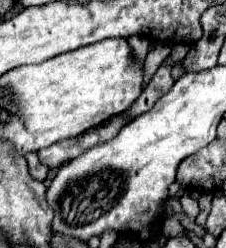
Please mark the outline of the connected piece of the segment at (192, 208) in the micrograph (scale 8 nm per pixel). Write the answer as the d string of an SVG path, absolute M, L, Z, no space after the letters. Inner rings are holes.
M184 194L179 201L186 216L188 216L192 221L195 221L196 217L200 213L197 201L193 200L188 194Z

